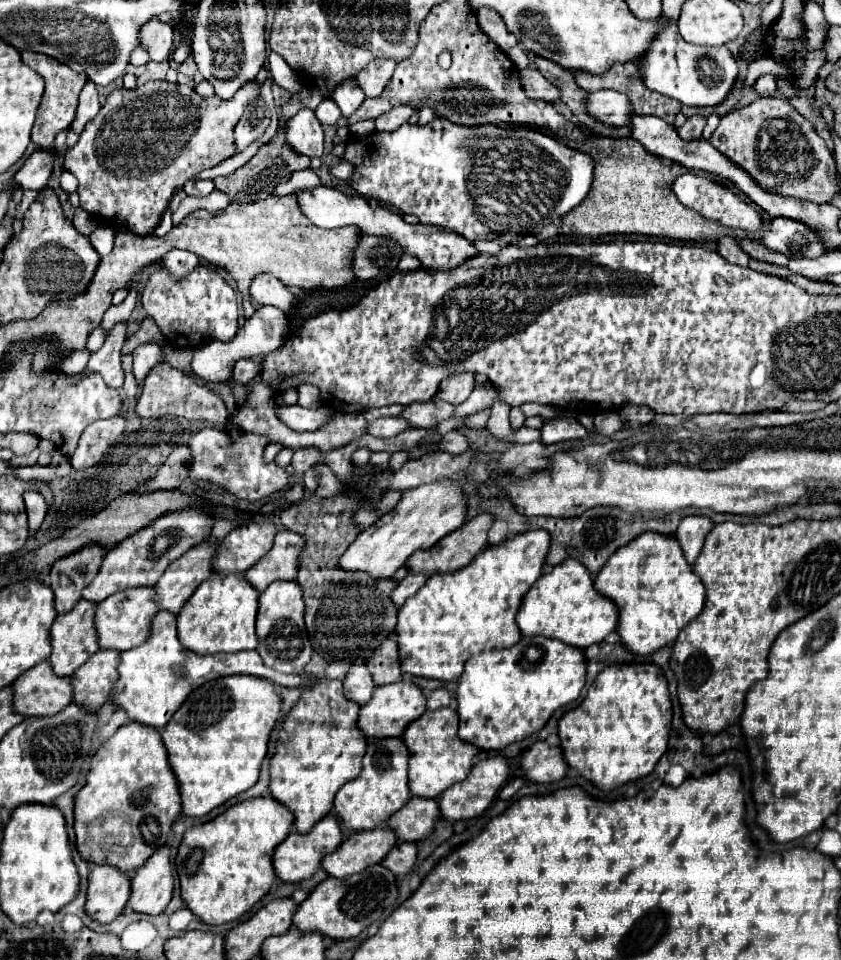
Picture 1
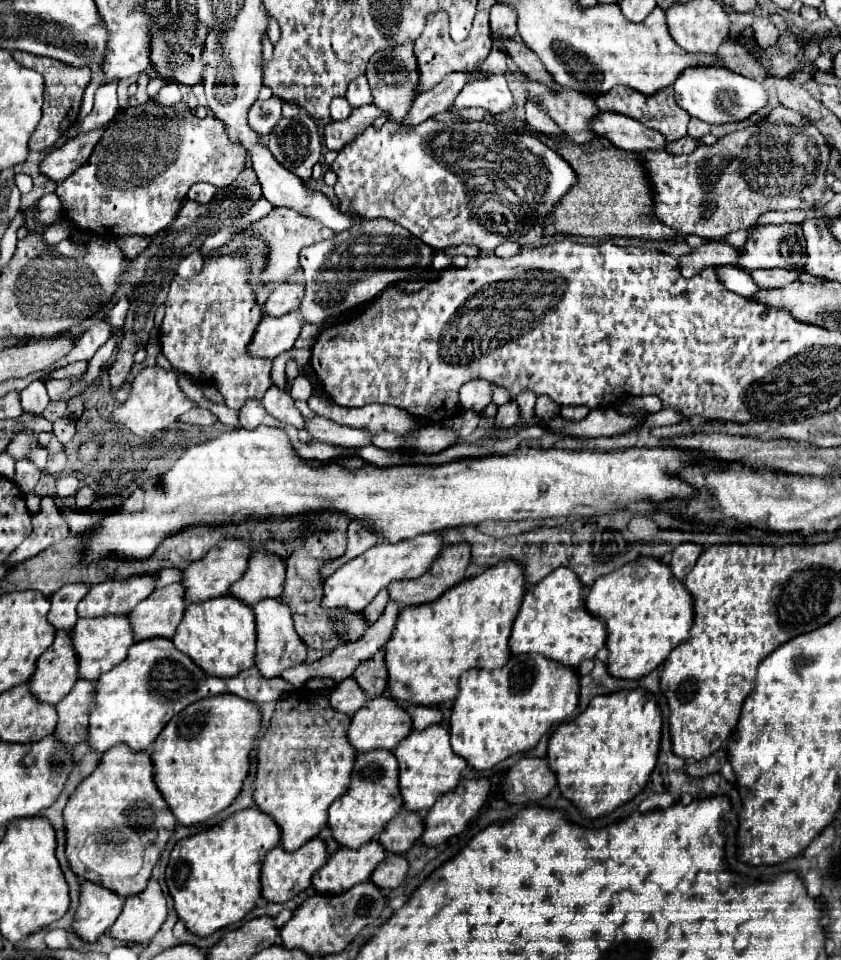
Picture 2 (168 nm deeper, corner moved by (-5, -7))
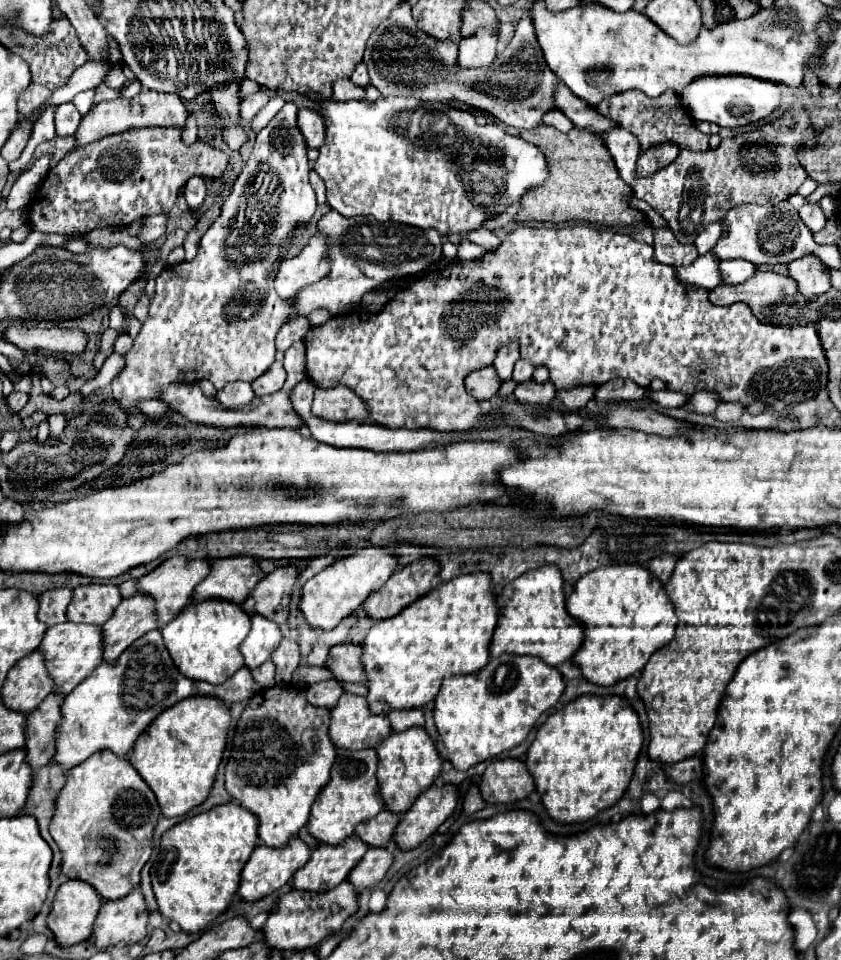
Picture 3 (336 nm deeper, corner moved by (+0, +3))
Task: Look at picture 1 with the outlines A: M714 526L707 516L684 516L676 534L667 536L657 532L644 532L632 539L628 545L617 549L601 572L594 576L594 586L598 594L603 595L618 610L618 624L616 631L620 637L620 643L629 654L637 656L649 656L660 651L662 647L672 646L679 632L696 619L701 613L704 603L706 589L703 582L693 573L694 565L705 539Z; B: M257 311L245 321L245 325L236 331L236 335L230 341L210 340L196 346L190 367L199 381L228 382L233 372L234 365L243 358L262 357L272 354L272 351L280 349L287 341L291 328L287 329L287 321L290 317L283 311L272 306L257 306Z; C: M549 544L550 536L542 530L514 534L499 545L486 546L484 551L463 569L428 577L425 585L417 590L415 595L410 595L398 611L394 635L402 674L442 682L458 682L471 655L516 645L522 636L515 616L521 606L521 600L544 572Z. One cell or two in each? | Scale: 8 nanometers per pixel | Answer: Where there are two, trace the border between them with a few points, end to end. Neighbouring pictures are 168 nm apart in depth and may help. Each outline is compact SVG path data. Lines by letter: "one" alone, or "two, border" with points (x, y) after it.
A: two, border (674, 536), (681, 553), (691, 566)
B: one
C: one

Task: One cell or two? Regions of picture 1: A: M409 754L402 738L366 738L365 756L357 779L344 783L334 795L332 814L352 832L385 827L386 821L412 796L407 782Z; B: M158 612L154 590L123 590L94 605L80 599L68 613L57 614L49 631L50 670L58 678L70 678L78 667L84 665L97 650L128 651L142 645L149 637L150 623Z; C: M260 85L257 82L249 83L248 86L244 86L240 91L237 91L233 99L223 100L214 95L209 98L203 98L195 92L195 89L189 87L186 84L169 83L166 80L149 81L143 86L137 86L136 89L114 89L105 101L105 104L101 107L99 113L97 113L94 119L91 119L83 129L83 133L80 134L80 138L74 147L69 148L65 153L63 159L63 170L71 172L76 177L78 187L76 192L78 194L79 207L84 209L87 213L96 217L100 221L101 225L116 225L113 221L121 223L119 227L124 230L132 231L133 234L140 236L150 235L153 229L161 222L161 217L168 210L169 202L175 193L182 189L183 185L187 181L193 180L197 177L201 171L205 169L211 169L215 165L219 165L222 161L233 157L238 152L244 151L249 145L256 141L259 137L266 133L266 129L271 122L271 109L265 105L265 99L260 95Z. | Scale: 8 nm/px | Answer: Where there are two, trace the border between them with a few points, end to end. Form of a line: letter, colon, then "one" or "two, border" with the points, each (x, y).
A: one
B: two, border (95, 605), (92, 622), (98, 649)
C: two, border (259, 94), (244, 107), (234, 127), (233, 136), (235, 148), (238, 151)

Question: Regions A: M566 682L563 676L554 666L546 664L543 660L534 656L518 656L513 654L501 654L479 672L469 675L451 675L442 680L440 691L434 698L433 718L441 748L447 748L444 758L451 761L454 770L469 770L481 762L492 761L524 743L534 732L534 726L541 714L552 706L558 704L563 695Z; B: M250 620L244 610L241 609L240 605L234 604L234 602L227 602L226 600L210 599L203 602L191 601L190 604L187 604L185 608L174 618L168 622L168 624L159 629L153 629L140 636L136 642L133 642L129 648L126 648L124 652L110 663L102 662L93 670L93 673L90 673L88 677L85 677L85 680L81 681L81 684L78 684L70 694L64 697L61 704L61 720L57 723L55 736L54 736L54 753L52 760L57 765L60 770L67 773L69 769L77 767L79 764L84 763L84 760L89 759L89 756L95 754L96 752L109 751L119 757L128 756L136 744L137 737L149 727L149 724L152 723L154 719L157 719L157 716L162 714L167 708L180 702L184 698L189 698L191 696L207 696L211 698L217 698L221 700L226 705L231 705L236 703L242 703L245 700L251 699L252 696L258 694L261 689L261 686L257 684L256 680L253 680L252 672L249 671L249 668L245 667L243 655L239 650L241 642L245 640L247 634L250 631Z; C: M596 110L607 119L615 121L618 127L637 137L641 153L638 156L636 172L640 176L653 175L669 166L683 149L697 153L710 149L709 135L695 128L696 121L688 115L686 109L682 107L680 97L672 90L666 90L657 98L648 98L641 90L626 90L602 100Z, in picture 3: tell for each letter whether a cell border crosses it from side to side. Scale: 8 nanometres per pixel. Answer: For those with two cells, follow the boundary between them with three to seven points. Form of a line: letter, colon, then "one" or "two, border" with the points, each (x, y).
A: one
B: two, border (160, 631), (172, 663), (191, 679), (219, 684), (240, 667), (244, 667)
C: two, border (679, 150), (673, 142), (665, 142), (648, 147), (641, 153)

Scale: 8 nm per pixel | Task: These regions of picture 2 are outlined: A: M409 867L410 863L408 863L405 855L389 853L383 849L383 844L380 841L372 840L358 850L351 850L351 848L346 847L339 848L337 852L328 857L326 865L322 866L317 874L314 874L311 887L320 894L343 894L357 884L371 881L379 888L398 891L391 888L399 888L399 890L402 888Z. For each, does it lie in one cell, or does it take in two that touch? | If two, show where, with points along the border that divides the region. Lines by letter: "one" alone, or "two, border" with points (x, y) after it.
A: two, border (388, 852), (373, 870), (369, 878), (370, 880)

